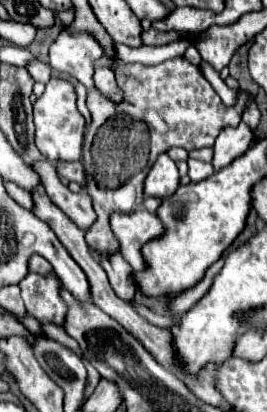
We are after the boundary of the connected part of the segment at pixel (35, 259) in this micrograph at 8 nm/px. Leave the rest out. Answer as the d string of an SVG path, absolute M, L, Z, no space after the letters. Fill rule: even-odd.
M34 254L34 256L30 258L28 268L30 272L38 272L38 274L50 274L50 272L52 272L50 262L46 262L46 258L42 258L42 256L38 256L38 254Z

